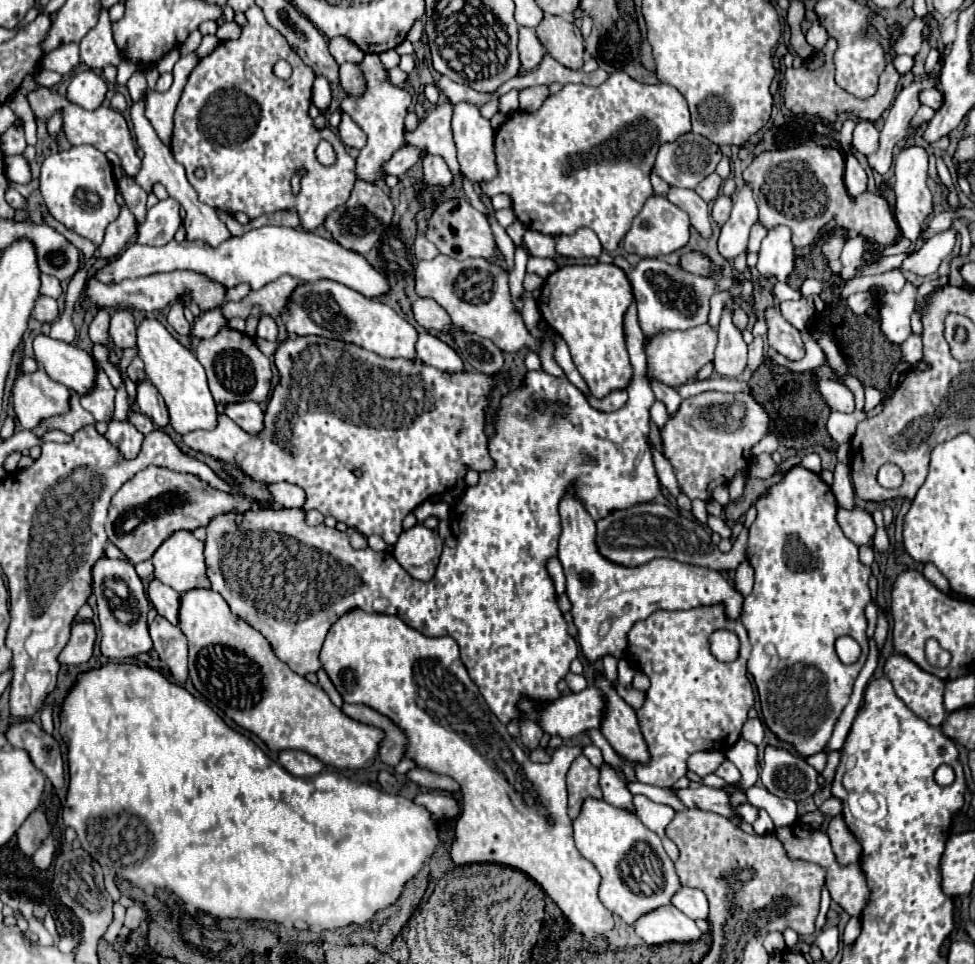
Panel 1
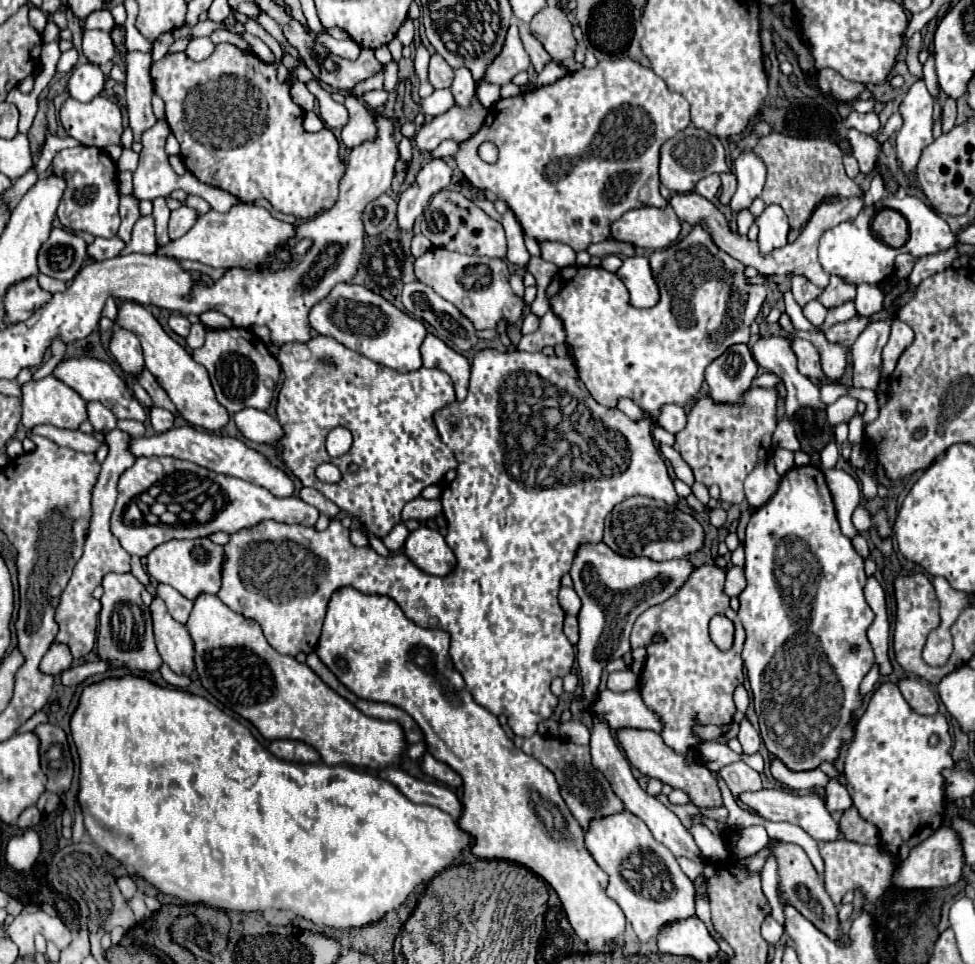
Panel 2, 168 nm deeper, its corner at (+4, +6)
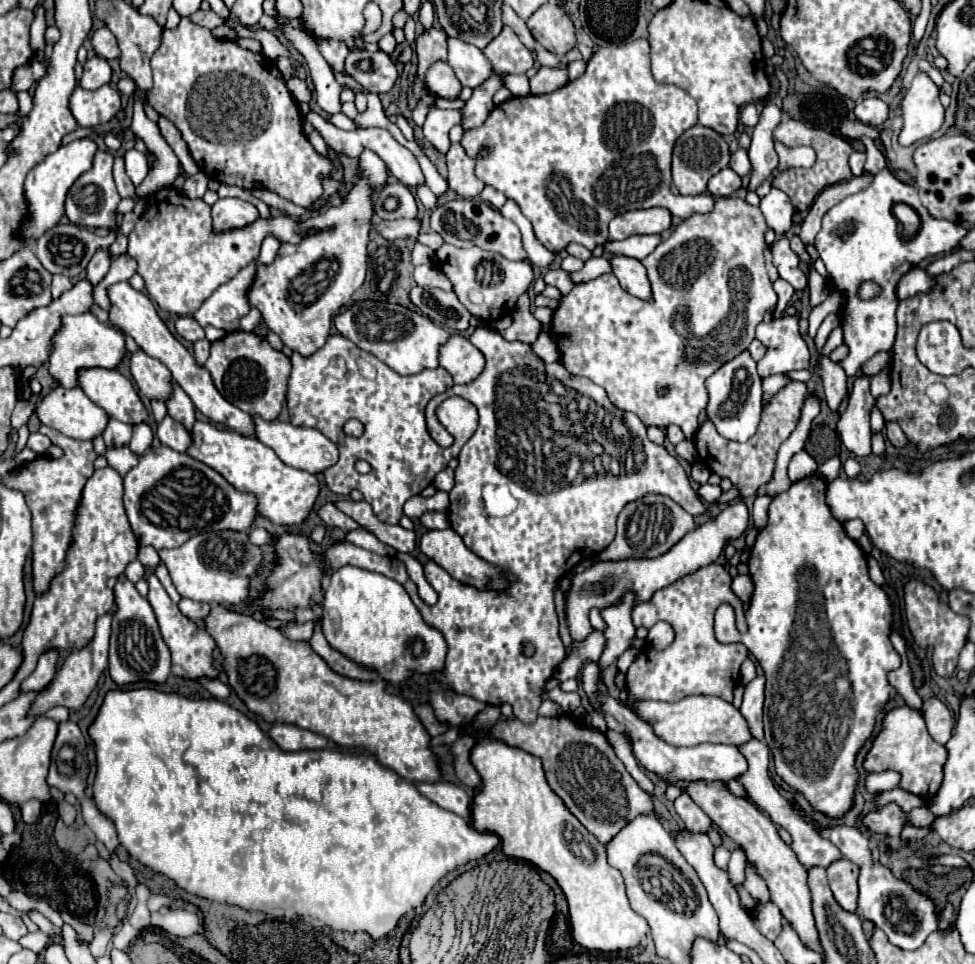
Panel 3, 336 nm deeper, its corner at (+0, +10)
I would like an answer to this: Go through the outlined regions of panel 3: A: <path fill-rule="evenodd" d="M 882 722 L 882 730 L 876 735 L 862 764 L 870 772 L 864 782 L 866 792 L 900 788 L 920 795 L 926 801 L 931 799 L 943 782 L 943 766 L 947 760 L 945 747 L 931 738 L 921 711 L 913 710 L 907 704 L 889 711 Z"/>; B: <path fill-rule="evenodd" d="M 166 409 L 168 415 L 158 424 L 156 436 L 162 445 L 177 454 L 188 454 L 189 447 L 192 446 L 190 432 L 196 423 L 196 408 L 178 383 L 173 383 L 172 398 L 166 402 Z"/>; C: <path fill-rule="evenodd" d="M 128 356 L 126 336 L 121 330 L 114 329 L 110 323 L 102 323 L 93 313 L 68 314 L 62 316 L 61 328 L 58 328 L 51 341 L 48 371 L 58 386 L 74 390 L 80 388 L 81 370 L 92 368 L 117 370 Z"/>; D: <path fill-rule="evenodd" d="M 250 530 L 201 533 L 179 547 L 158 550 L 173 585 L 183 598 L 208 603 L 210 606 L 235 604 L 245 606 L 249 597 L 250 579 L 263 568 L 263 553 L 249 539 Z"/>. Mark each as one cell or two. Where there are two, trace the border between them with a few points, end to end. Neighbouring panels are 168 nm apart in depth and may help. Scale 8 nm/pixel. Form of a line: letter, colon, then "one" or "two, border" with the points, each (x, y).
A: two, border (870, 773), (885, 769), (896, 770), (901, 776), (900, 787)
B: two, border (168, 415), (177, 420), (189, 432)
C: one
D: one

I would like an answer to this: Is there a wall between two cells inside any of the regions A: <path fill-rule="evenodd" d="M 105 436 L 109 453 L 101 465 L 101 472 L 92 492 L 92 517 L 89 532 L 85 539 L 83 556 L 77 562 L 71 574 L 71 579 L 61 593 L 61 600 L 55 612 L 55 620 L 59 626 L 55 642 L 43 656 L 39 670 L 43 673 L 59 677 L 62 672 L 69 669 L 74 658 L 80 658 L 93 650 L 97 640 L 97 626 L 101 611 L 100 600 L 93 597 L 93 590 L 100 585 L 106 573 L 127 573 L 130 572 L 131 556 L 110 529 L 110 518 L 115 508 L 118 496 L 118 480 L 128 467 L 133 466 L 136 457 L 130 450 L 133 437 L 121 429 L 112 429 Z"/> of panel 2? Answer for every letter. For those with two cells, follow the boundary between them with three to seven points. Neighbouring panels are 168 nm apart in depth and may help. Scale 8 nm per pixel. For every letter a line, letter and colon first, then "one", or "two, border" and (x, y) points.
A: two, border (55, 642), (63, 642), (68, 647), (73, 658)

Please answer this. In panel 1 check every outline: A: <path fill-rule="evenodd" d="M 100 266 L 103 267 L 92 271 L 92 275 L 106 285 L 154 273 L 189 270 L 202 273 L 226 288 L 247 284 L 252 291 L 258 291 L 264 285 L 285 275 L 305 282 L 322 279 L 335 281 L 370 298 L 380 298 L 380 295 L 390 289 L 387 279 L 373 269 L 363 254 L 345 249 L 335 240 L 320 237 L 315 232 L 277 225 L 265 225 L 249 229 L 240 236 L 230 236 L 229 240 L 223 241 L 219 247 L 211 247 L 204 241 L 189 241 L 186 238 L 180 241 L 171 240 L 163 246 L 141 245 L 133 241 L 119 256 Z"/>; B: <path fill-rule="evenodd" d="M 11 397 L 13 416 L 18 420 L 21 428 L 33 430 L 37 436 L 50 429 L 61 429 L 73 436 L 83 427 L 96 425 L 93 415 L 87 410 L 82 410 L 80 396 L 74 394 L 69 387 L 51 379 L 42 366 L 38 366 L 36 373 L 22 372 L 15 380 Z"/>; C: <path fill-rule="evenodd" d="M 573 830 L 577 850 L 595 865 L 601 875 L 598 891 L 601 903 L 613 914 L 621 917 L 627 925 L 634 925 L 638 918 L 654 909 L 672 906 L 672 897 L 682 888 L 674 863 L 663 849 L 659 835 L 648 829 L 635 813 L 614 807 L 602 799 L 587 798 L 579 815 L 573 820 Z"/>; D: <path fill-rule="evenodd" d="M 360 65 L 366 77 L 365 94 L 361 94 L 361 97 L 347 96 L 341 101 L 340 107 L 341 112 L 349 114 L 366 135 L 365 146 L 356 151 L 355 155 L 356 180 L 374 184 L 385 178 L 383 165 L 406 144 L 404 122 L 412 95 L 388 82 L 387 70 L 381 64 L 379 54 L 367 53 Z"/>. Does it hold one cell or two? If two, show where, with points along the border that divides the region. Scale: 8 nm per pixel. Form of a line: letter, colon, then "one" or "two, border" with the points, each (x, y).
A: one
B: two, border (74, 394), (69, 398), (68, 411), (51, 416), (32, 429)
C: one
D: one

